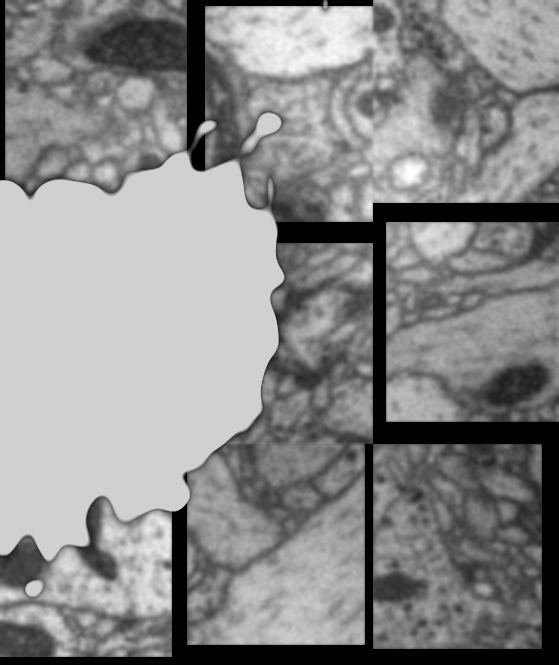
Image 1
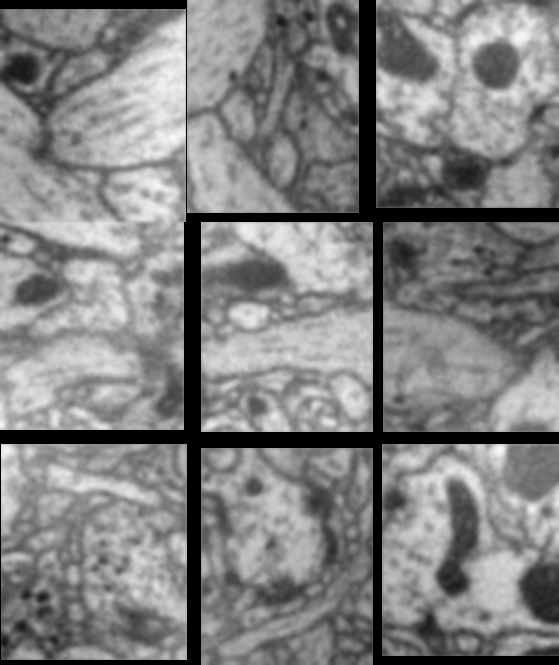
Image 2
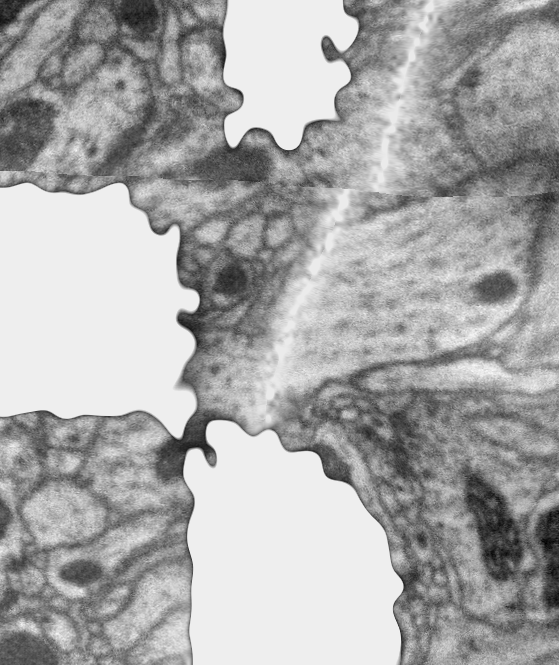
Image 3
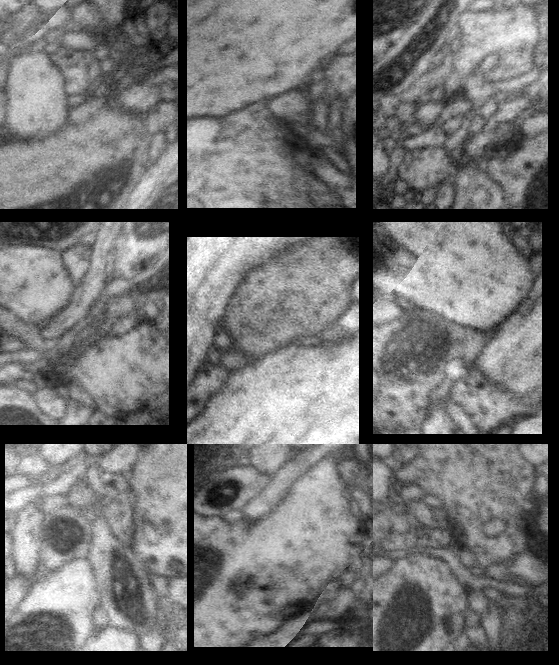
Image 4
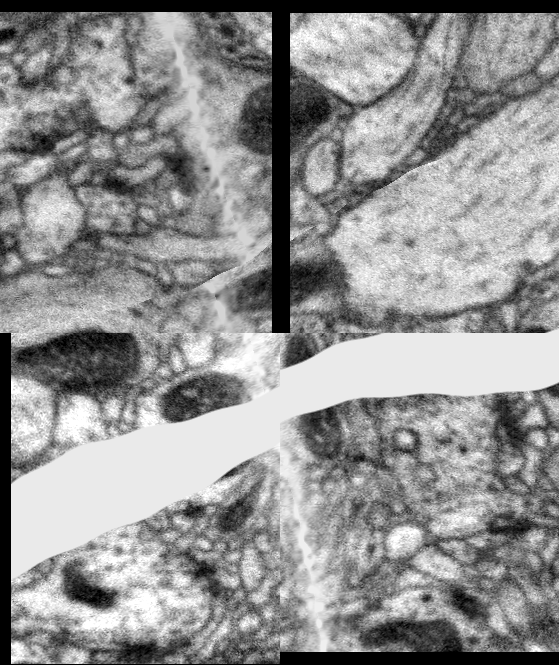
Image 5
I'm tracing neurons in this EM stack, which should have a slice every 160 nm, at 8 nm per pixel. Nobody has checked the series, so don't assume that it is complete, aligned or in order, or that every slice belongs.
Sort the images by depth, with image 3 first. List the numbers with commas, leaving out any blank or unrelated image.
3, 4, 5, 1, 2

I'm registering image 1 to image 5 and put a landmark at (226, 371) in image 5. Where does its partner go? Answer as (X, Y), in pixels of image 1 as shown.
(73, 166)

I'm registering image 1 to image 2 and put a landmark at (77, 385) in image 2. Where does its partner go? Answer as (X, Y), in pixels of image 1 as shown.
(306, 184)

